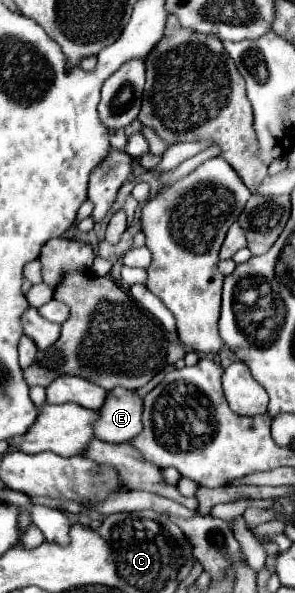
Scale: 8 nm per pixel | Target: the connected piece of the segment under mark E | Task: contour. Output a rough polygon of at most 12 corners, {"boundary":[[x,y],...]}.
{"boundary":[[134,390],[108,392],[96,438],[130,442],[142,432],[144,402]]}

